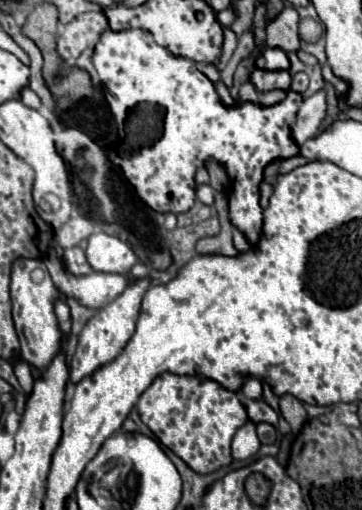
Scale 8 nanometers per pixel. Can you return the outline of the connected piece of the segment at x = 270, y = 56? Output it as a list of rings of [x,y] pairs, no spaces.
[[[273,51],[273,53],[265,53],[263,57],[259,57],[259,67],[261,69],[267,69],[267,71],[273,71],[273,69],[279,69],[279,59],[287,59],[283,51]]]

